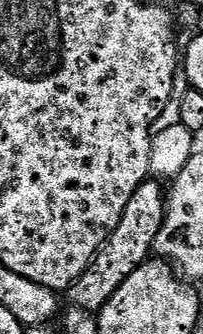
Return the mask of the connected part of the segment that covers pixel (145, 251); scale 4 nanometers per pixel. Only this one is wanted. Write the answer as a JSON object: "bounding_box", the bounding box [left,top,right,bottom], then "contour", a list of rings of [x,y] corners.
{"bounding_box":[69,180,167,312],"contour":[[[147,180],[136,188],[132,200],[128,200],[128,208],[124,208],[124,216],[120,216],[120,224],[110,233],[110,239],[100,249],[98,255],[92,260],[92,264],[70,287],[69,297],[74,297],[73,305],[77,309],[87,312],[97,312],[112,300],[116,288],[136,272],[154,254],[156,236],[164,224],[166,215],[167,191],[162,190],[163,183],[158,180]]]}

